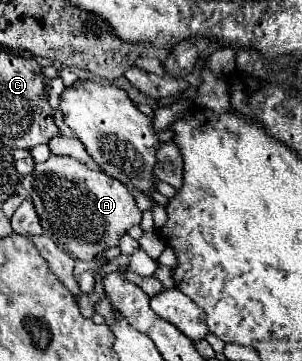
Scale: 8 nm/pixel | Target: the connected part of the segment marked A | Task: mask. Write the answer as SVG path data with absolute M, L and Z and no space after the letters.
M49 156L49 160L35 164L35 170L27 174L21 180L21 184L29 192L35 204L45 234L53 236L57 244L61 244L73 258L79 260L93 260L97 254L105 252L107 248L117 246L121 234L125 234L127 228L141 222L141 210L135 206L135 198L131 196L125 184L103 174L101 170L89 170L85 164L69 156Z

